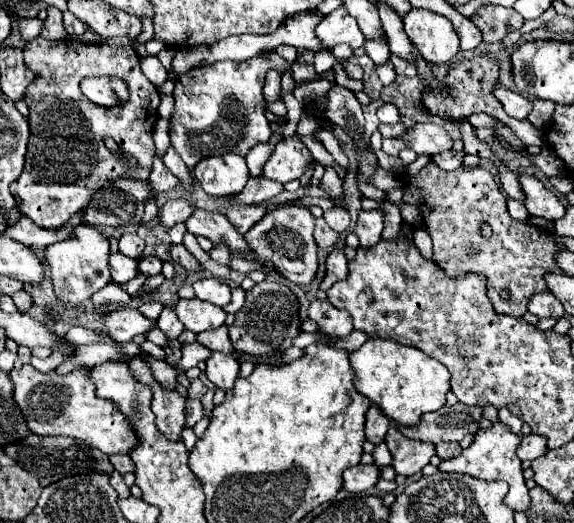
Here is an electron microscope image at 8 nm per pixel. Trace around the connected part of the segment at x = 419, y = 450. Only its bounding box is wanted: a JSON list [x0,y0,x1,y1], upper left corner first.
[385,426,435,476]

